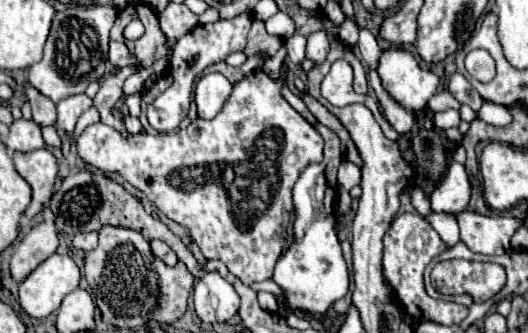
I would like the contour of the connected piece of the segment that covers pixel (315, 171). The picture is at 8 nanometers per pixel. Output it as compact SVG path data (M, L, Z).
M315 124L317 132L323 136L325 140L325 156L323 156L323 162L319 164L309 164L295 188L293 188L293 204L295 204L295 242L291 244L291 248L277 260L275 264L275 274L273 274L273 282L277 286L283 288L283 296L285 296L285 302L287 306L297 312L297 310L303 310L303 312L309 312L309 314L325 314L333 302L341 300L347 292L349 292L349 272L347 272L347 264L343 260L343 254L341 254L341 246L339 246L339 240L337 240L337 234L335 234L335 220L337 220L337 208L335 208L335 200L337 200L337 194L335 194L335 188L337 188L337 166L341 164L341 150L339 150L339 138L335 136L335 132L331 132L329 128L325 128L323 124Z

